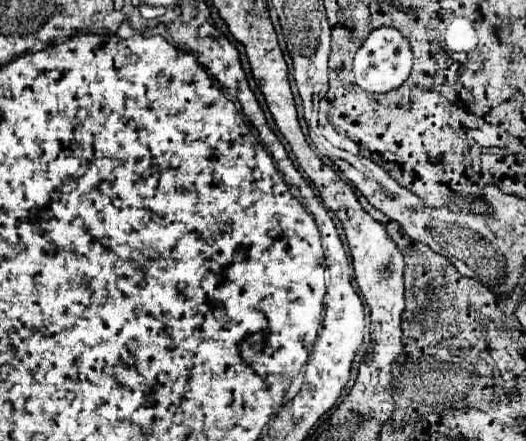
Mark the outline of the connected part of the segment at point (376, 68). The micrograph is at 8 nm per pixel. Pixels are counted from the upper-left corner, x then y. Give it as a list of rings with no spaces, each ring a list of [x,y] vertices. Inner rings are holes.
[[[392,26],[374,28],[370,36],[364,40],[360,50],[354,56],[354,82],[360,88],[366,88],[368,92],[390,92],[396,90],[408,76],[412,68],[412,48],[410,40],[402,36],[400,30]]]

